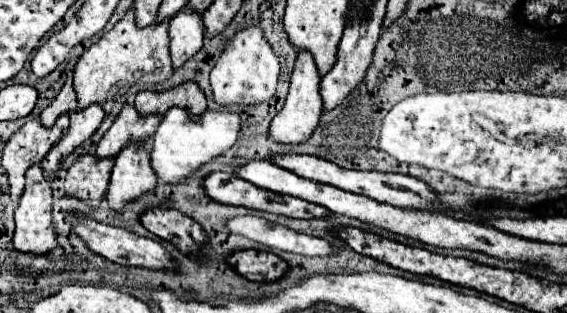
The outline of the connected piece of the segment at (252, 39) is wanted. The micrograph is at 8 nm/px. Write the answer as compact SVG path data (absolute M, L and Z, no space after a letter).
M246 27L238 31L230 43L226 45L224 53L220 55L218 63L214 65L210 73L210 85L214 101L222 107L230 105L260 105L274 97L276 93L276 81L278 81L280 65L278 57L274 55L270 43L266 41L262 29L258 27Z

